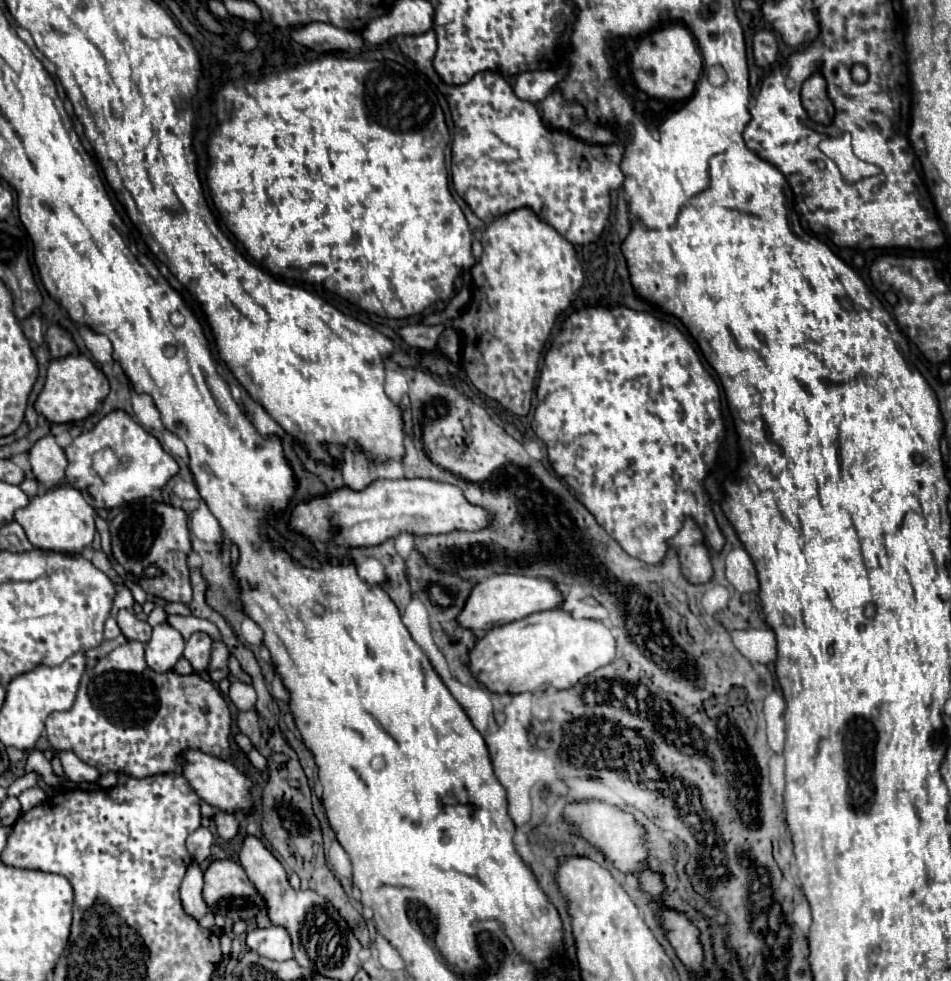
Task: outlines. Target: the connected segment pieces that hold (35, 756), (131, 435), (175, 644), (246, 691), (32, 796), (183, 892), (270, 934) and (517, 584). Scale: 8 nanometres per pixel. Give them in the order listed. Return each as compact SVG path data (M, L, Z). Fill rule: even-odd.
M32 750L32 752L28 754L26 772L30 772L30 770L40 772L40 774L42 774L42 778L46 780L46 784L56 786L56 788L62 788L62 784L64 784L64 780L66 780L66 778L58 778L58 776L54 776L50 762L44 758L44 754L42 754L40 750Z
M114 410L106 414L92 430L74 438L72 444L66 448L66 456L66 482L84 492L86 500L94 508L116 508L124 503L150 496L152 490L166 486L166 482L180 470L176 460L162 450L160 442L138 422L134 422L124 410ZM96 450L100 450L97 452L98 461L94 460L93 464L97 474L90 468L92 454Z
M162 622L152 630L152 638L146 644L146 662L154 672L166 672L168 668L174 668L182 650L182 634L168 622Z
M230 676L230 700L236 704L238 710L252 710L254 704L256 704L256 692L252 686L248 684L242 684L240 680L236 680L234 676Z
M28 788L20 794L20 804L22 804L22 812L32 810L34 806L42 804L46 800L46 794L40 788Z
M196 862L190 864L184 880L182 880L182 888L180 888L180 898L182 898L182 906L184 910L194 916L196 920L200 920L206 912L208 912L208 906L202 898L202 886L204 886L204 880L202 880L202 870Z
M282 926L250 930L246 936L246 944L250 950L260 952L260 956L270 960L290 960L294 956L290 934Z
M498 574L478 582L458 616L458 622L470 630L490 630L494 626L502 626L520 618L526 618L534 612L552 610L562 604L562 592L548 578L532 578L520 574Z

